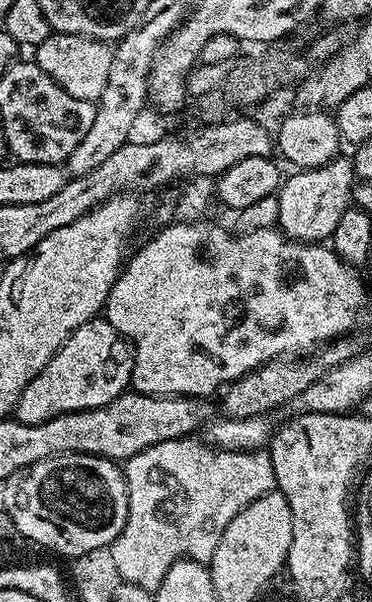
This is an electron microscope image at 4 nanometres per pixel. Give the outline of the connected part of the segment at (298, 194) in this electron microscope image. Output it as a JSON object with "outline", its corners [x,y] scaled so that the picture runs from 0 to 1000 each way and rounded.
{"outline":[[[914,257],[860,279],[785,286],[785,294],[753,306],[745,316],[747,379],[761,392],[825,405],[863,404],[890,394],[917,357],[941,346],[954,309],[952,269],[935,259],[927,261]]]}

